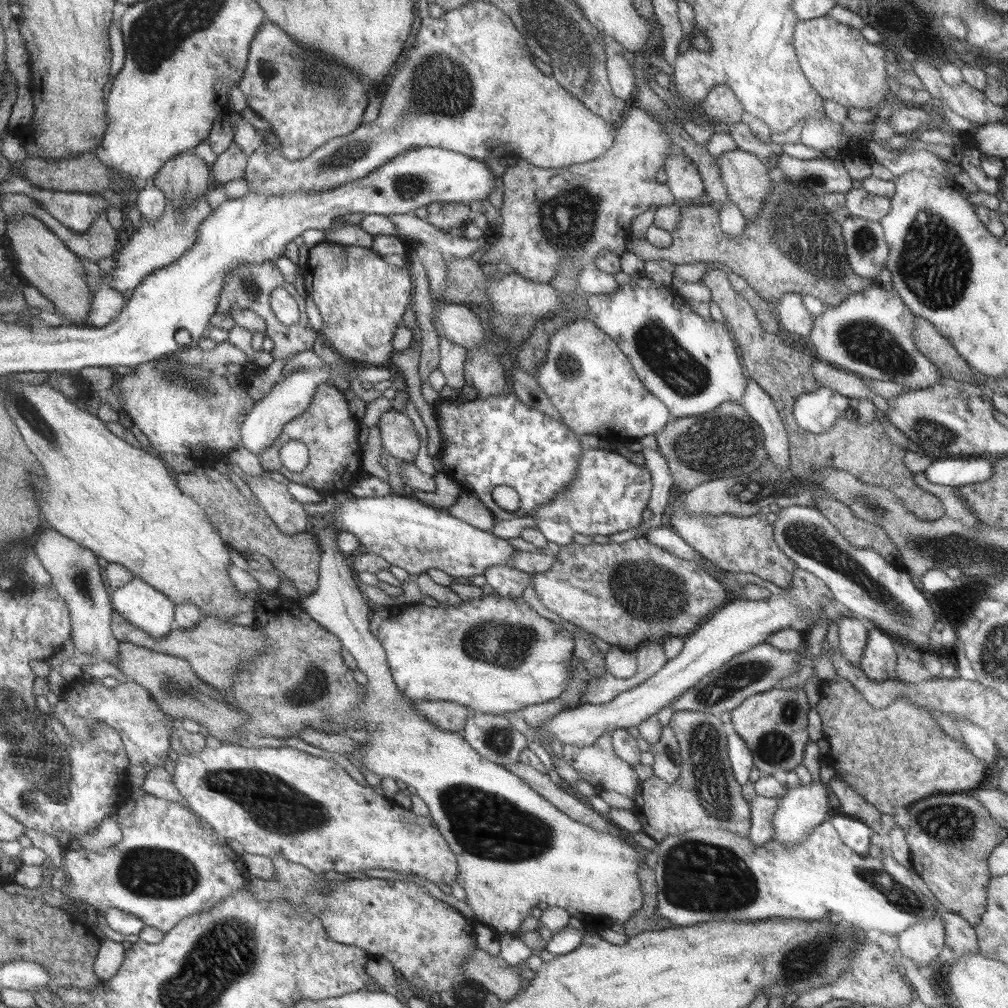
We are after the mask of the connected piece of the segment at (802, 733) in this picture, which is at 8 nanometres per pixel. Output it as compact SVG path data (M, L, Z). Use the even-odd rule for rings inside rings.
M776 686L758 695L749 696L739 707L731 710L731 727L751 750L752 765L763 775L776 776L776 772L790 772L802 762L808 744L808 712L810 704L804 688Z

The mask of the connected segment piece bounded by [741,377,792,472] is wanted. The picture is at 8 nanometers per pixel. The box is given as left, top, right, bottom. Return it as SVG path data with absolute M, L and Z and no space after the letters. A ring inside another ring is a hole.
M749 377L741 404L747 409L752 420L755 420L764 431L765 449L774 466L780 472L786 472L786 468L790 468L792 461L789 453L789 438L773 398Z

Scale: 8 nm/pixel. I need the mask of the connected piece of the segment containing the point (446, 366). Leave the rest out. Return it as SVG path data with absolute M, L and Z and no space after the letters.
M440 336L440 363L438 368L448 386L450 386L452 390L459 391L459 393L467 383L463 372L466 351L468 351L468 349L459 346L458 344L453 344Z

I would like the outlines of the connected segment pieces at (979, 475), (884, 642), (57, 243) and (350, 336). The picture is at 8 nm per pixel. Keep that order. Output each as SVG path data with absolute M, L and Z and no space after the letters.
M988 457L935 459L924 474L932 483L949 487L981 483L992 478L994 460Z
M878 627L868 631L859 667L872 681L885 681L896 676L895 641Z
M29 214L16 215L13 222L10 222L10 229L5 232L7 244L12 246L16 258L16 272L22 274L31 286L35 286L38 290L54 303L58 313L64 318L67 324L72 324L81 327L88 327L87 318L91 311L91 296L94 289L88 284L88 276L79 256L72 252L62 240L40 219Z
M324 242L309 248L308 254L303 279L308 292L307 297L312 298L322 315L322 328L319 332L327 341L327 345L350 362L368 367L384 367L384 364L391 360L390 356L394 352L392 338L402 322L410 294L414 291L411 266L392 266L386 260L382 260L382 255L375 249L370 250L362 245L338 246Z

